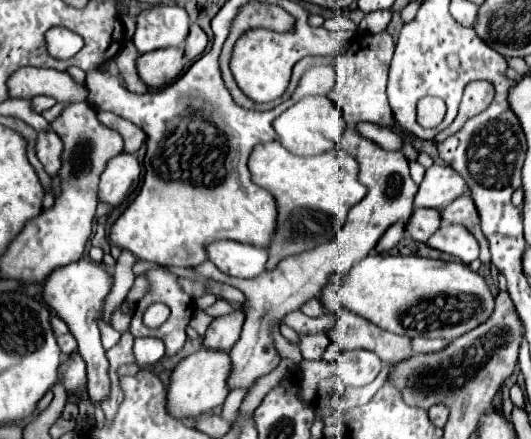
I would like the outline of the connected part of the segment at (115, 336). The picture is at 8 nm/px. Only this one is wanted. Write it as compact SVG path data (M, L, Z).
M100 316L98 326L100 326L100 332L102 332L102 346L104 346L104 350L110 350L120 340L120 332L116 332L108 322L104 322L102 316Z

